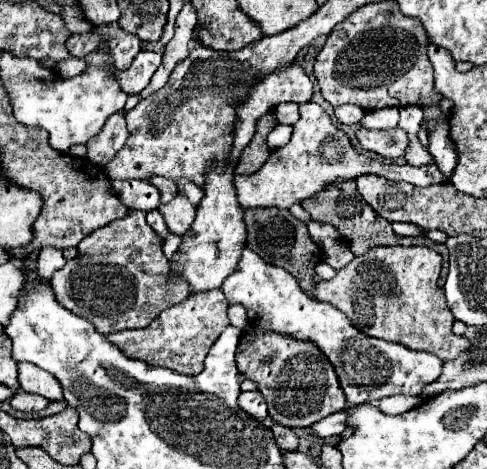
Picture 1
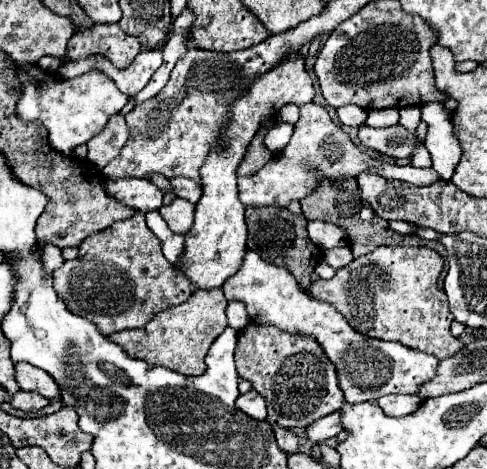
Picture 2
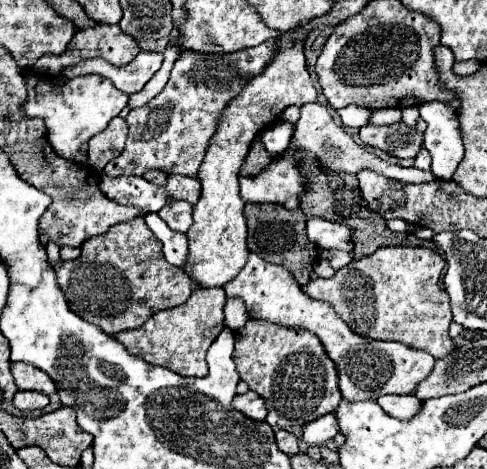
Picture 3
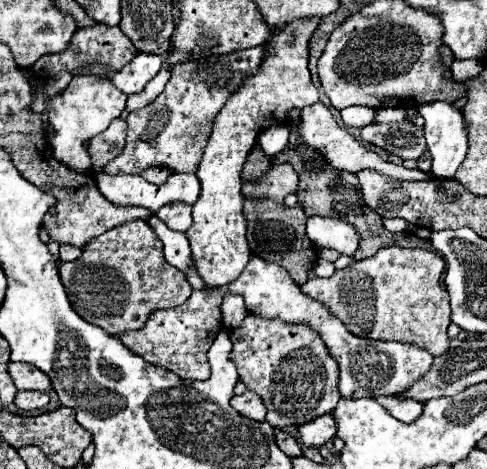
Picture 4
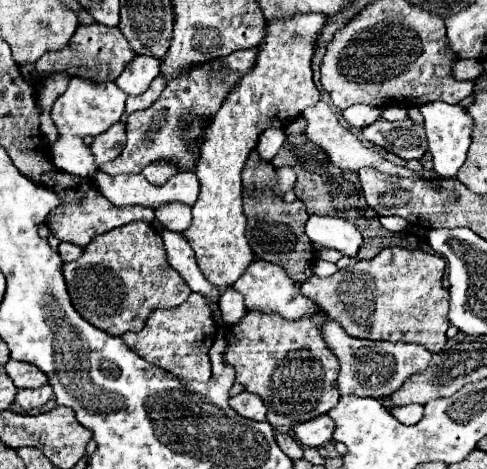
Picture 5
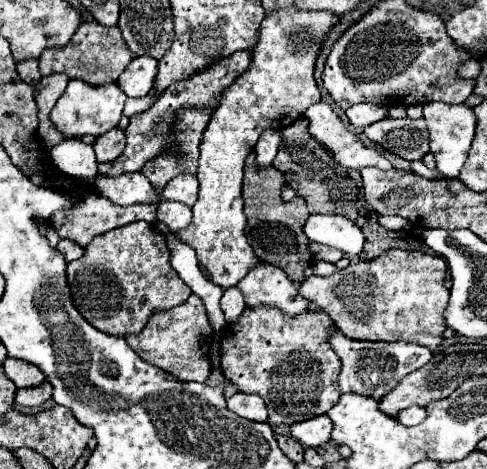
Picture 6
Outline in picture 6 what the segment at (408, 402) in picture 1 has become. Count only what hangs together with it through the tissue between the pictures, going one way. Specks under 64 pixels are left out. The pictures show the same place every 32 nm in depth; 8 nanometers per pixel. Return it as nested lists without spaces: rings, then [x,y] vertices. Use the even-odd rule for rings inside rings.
[[[410,406],[400,416],[398,416],[398,422],[402,422],[404,426],[416,426],[426,418],[426,410],[420,406]],[[400,416],[404,416],[404,418],[400,418]]]

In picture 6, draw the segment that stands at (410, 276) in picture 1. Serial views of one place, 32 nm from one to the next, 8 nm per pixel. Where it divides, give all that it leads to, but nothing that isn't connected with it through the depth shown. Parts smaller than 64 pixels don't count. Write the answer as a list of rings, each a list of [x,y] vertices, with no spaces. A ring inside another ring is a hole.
[[[388,250],[382,256],[368,260],[368,262],[354,262],[344,270],[338,270],[330,276],[308,276],[300,288],[298,294],[304,300],[310,300],[312,304],[320,306],[328,316],[334,320],[338,330],[352,338],[352,340],[370,340],[370,342],[416,342],[422,346],[428,346],[432,352],[438,350],[442,344],[442,332],[446,330],[442,312],[446,310],[450,290],[444,286],[446,280],[446,260],[436,254],[424,254],[424,252],[406,252],[406,250]]]

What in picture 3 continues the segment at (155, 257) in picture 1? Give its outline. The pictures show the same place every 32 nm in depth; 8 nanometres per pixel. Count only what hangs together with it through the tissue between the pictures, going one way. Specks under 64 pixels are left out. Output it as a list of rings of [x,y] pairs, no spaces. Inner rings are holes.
[[[134,218],[130,222],[122,222],[112,226],[102,236],[94,236],[88,240],[88,244],[82,246],[82,254],[76,260],[62,262],[56,268],[58,284],[72,308],[78,316],[84,320],[100,326],[106,334],[118,334],[124,330],[136,330],[144,326],[144,322],[156,314],[158,310],[174,308],[184,304],[192,294],[192,284],[188,274],[182,268],[176,268],[164,260],[162,244],[152,234],[152,230],[146,226],[144,218]]]

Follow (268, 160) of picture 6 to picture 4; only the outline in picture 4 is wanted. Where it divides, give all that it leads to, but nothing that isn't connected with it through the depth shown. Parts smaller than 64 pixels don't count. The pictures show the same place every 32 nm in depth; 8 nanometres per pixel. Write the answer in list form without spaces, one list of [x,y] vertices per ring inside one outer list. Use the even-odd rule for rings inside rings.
[[[282,124],[282,126],[272,126],[268,130],[264,130],[258,138],[258,146],[260,150],[264,152],[264,156],[272,158],[276,156],[286,144],[288,144],[288,124]]]

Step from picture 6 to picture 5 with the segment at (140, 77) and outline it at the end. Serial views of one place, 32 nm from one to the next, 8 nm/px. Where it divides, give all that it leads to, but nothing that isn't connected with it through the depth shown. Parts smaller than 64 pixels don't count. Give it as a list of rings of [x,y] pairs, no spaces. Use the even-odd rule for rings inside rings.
[[[134,56],[134,60],[116,78],[116,86],[128,96],[140,96],[148,84],[160,74],[160,60],[154,56]]]

